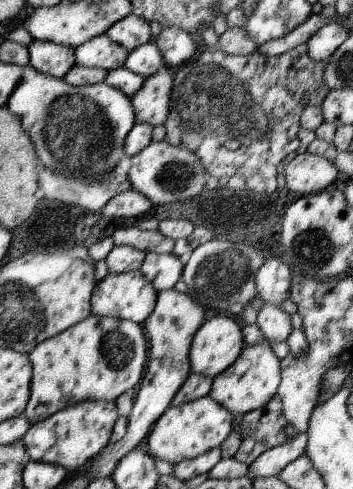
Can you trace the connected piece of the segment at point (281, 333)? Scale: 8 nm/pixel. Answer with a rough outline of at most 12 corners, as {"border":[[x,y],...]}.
{"border":[[266,302],[256,325],[271,346],[286,341],[291,317]]}

